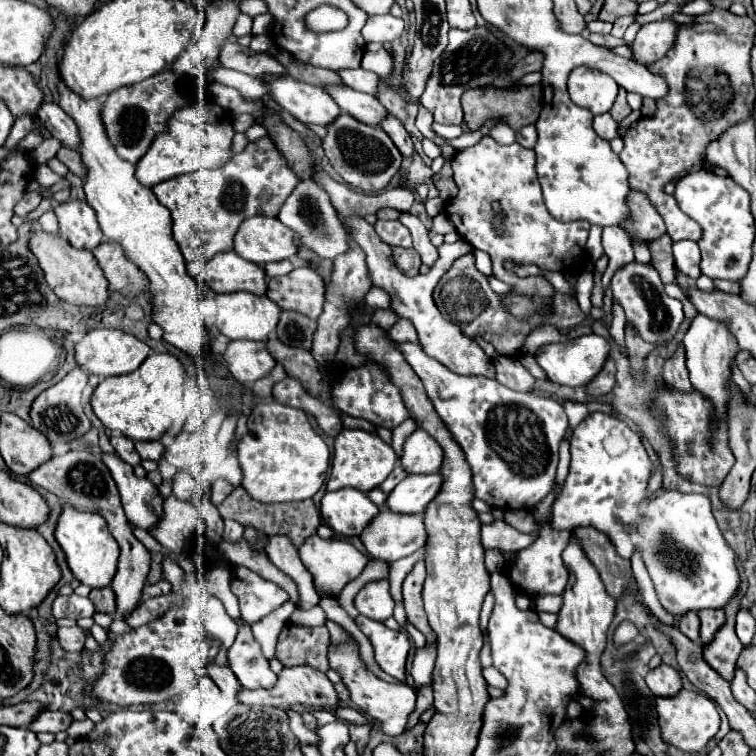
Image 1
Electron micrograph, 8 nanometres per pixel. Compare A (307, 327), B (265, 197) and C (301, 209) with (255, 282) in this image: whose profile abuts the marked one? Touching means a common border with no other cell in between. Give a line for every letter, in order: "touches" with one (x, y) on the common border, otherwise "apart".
A: apart
B: touches (218, 253)
C: apart

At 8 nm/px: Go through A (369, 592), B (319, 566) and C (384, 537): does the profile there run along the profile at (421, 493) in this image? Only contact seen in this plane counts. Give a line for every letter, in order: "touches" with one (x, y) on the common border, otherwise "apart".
A: apart
B: apart
C: touches (403, 513)

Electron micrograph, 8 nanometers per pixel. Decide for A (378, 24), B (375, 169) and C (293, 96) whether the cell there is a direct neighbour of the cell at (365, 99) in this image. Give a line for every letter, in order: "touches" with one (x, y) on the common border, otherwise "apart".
A: apart
B: touches (358, 119)
C: touches (333, 98)

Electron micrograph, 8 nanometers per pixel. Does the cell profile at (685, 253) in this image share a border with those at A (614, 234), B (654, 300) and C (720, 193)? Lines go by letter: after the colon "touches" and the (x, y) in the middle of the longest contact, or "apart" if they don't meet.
A: apart
B: apart
C: touches (700, 257)

